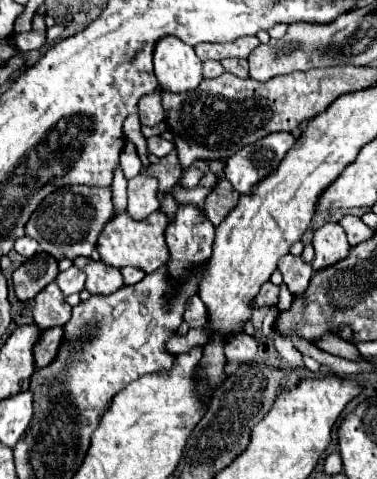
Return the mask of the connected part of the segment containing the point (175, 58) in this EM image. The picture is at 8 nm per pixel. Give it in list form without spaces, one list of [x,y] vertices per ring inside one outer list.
[[[161,37],[153,51],[153,63],[159,87],[173,93],[191,91],[203,79],[199,57],[179,37]]]

